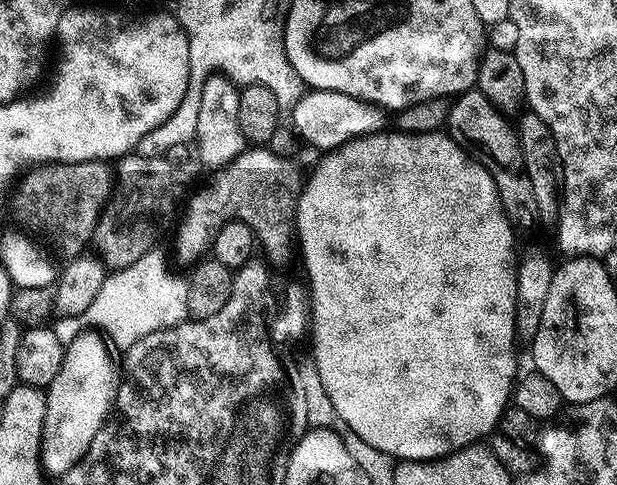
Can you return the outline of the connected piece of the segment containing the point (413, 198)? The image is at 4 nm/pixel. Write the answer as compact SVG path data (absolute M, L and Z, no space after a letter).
M385 132L369 133L366 137L356 137L353 141L348 141L344 145L339 145L337 149L325 152L324 157L316 165L316 171L312 178L309 176L304 184L304 189L300 193L300 201L296 205L296 216L294 218L295 234L300 235L300 249L304 252L304 269L308 272L306 284L310 290L310 323L312 326L312 357L316 360L316 373L320 385L326 391L330 403L334 403L334 411L339 415L344 424L358 435L370 447L378 447L378 451L389 453L394 459L400 461L436 461L440 457L448 457L451 453L457 453L460 449L468 445L475 445L483 442L491 434L496 425L500 422L500 417L505 409L509 408L510 402L514 397L514 386L518 380L516 373L516 341L518 342L518 332L516 329L516 263L518 260L518 248L516 249L516 237L514 226L504 213L502 203L498 199L498 191L494 187L494 179L476 162L473 157L468 156L464 150L457 147L452 142L452 138L443 132L435 133L394 133L386 135Z

